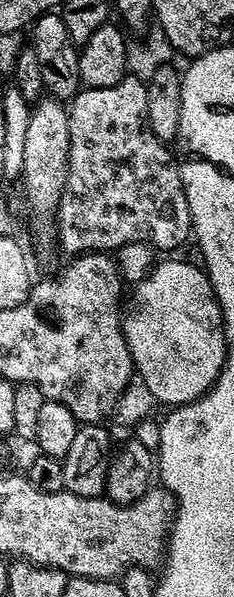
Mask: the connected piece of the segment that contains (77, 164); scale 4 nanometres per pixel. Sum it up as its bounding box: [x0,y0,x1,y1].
[55,73,193,257]

